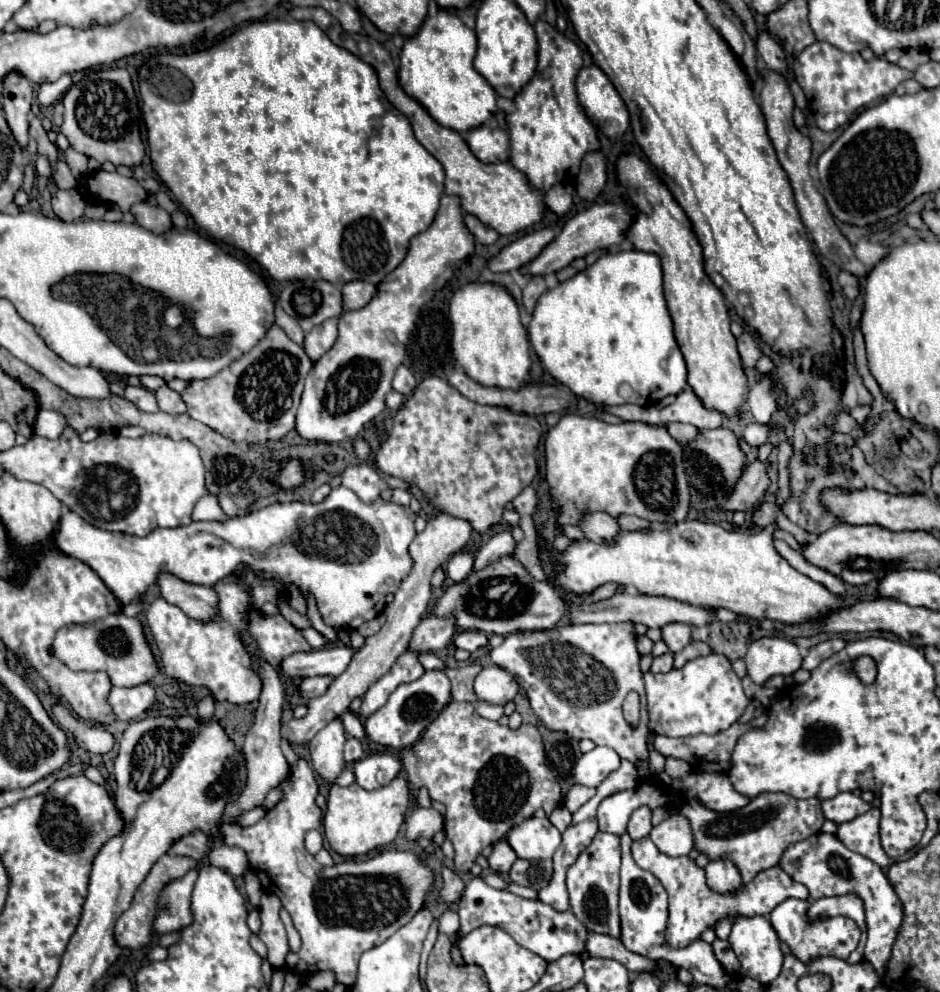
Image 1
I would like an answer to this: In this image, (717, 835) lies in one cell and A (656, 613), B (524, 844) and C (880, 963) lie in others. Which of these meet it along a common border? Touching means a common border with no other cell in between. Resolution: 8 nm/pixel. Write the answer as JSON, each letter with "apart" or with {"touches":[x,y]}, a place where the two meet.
{"A":"apart","B":"apart","C":{"touches":[794,843]}}

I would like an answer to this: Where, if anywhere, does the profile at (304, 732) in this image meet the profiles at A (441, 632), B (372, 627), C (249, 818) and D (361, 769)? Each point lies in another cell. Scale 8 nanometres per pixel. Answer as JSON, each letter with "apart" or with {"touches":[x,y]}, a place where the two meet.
{"A":{"touches":[414,629]},"B":{"touches":[380,627]},"C":"apart","D":"apart"}

